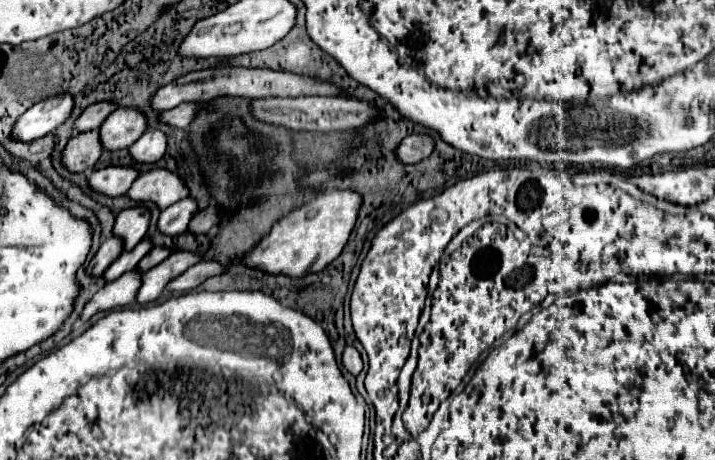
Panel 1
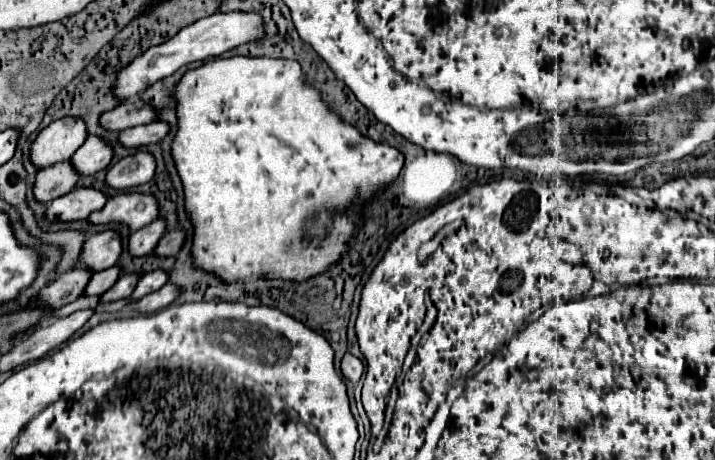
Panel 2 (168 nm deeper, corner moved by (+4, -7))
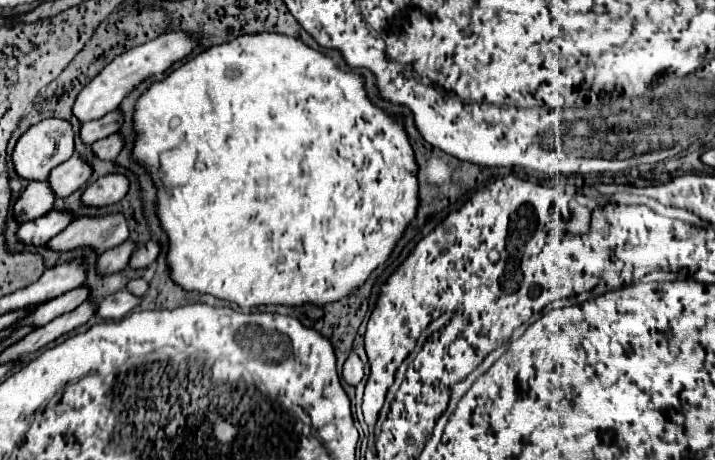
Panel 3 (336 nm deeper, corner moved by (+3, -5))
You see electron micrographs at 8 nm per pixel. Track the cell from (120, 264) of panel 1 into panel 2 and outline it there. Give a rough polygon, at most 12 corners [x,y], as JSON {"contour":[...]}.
{"contour":[[117,266],[95,272],[83,294],[101,296],[119,278]]}

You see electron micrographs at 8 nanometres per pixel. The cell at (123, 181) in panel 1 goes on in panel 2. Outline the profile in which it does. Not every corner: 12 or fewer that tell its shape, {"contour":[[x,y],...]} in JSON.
{"contour":[[75,188],[49,202],[45,220],[85,220],[107,198],[93,188]]}

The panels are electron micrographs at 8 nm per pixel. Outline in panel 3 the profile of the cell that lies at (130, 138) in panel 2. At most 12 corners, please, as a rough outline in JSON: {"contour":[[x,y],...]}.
{"contour":[[122,134],[92,144],[102,160],[116,160],[124,148]]}

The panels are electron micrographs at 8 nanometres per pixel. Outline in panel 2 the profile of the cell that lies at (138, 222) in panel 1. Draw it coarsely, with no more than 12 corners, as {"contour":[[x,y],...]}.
{"contour":[[115,230],[83,242],[75,268],[101,272],[121,254]]}

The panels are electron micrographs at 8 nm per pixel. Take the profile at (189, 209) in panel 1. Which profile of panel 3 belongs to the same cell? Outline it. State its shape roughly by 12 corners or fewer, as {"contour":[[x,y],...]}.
{"contour":[[126,240],[98,260],[102,274],[124,270],[138,242]]}

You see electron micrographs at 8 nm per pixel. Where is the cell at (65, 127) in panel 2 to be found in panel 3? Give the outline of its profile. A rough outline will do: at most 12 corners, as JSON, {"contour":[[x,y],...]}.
{"contour":[[46,118],[18,140],[12,160],[26,180],[46,180],[74,154],[68,120]]}

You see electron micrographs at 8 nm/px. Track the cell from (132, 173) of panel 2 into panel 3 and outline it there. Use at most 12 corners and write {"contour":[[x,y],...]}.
{"contour":[[106,174],[82,194],[88,206],[106,206],[128,194],[124,174]]}

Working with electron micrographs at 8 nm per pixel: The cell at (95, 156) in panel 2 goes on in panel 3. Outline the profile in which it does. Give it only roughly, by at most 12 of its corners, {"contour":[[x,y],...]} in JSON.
{"contour":[[74,154],[50,172],[56,196],[70,196],[92,176],[92,166]]}

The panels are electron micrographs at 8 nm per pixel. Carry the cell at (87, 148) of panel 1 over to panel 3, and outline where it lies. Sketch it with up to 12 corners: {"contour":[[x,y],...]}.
{"contour":[[48,180],[30,182],[14,204],[20,222],[52,210]]}

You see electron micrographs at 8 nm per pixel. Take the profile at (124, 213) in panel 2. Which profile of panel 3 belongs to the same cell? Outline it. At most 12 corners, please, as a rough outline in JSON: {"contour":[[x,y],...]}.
{"contour":[[122,212],[82,216],[48,246],[100,254],[130,238]]}

